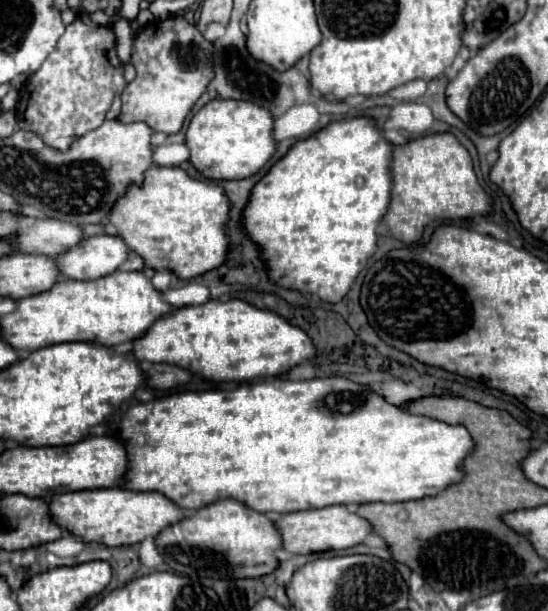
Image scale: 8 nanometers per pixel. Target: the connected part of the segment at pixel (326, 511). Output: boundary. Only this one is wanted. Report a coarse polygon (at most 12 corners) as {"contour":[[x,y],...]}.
{"contour":[[346,505],[276,519],[284,549],[356,547],[374,527]]}

